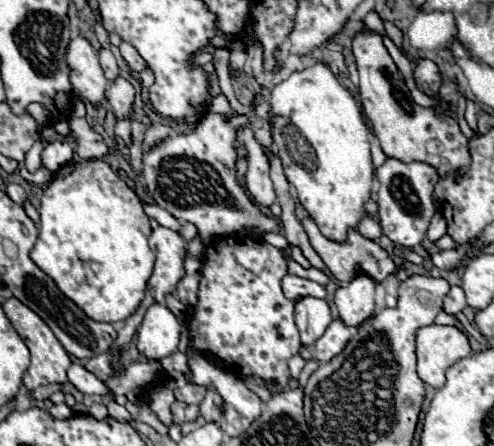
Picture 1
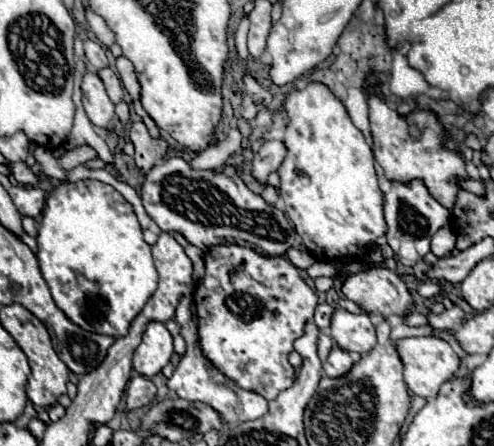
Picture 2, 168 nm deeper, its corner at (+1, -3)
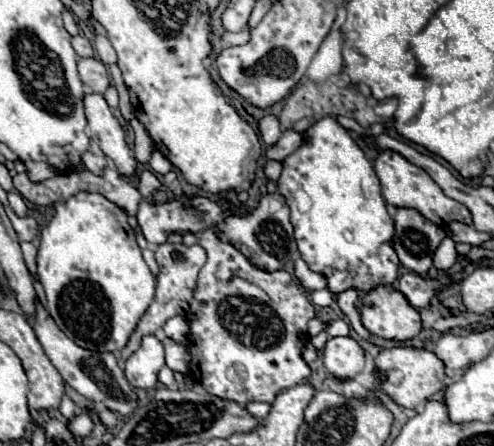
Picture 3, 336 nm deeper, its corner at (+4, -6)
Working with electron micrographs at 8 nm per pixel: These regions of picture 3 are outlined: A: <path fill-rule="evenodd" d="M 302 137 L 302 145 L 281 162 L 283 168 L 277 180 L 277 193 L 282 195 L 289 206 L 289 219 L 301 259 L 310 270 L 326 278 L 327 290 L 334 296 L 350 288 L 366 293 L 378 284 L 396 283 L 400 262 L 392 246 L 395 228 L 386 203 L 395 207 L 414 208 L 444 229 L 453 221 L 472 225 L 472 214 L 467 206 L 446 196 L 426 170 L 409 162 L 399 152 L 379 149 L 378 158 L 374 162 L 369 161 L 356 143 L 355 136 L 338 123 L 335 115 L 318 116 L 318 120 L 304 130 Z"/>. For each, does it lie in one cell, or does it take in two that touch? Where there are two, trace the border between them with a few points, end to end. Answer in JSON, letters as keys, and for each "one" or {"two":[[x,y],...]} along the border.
{"A":{"two":[[372,162],[373,172],[380,182],[380,191],[385,203]]}}

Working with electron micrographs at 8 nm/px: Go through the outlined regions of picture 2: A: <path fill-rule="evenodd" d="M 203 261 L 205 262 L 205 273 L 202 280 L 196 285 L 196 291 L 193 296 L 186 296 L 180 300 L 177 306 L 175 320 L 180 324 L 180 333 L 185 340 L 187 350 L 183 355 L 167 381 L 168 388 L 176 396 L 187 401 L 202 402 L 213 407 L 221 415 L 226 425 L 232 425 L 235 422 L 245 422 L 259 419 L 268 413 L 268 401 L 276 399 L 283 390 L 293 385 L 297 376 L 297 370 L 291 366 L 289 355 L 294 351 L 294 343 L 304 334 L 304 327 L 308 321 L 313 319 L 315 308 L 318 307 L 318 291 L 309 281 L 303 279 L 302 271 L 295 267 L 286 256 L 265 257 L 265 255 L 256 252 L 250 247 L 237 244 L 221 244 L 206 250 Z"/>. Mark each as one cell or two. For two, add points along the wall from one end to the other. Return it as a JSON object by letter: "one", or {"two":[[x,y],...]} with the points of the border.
{"A":{"two":[[191,297],[197,318],[196,328],[200,351],[240,388],[258,392],[267,402]]}}

